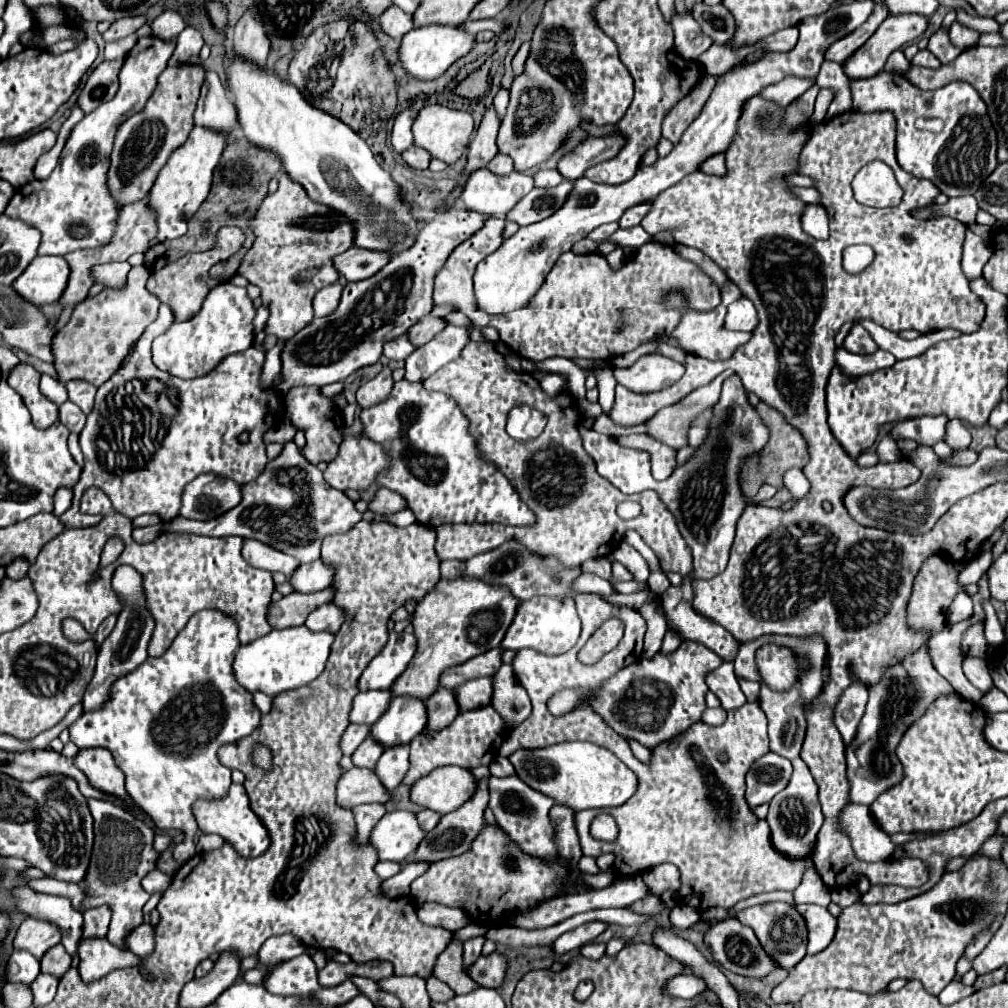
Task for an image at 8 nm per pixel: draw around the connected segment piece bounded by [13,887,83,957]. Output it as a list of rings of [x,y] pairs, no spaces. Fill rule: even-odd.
[[[19,887],[13,893],[19,901],[19,911],[35,919],[49,919],[59,925],[63,933],[63,947],[69,951],[71,957],[75,957],[83,933],[83,915],[71,907],[71,901],[65,897],[37,893],[31,887]]]

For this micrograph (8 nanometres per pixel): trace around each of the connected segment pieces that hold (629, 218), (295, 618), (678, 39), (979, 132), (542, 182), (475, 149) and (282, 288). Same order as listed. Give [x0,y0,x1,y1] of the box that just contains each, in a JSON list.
[[619,203,651,229],[269,587,335,629],[671,11,713,57],[851,73,997,197],[535,171,563,187],[465,107,499,177],[237,173,355,339]]

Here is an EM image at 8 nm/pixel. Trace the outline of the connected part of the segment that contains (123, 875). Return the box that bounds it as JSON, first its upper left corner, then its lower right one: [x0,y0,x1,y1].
[85,799,159,951]

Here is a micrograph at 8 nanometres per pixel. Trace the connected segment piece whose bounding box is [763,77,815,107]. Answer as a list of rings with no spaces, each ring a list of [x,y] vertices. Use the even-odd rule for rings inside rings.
[[[785,77],[781,83],[775,83],[773,87],[767,87],[763,97],[765,99],[775,99],[775,103],[781,103],[783,107],[787,107],[789,103],[793,103],[797,97],[801,97],[813,85],[815,85],[815,81],[811,81],[811,79]]]

